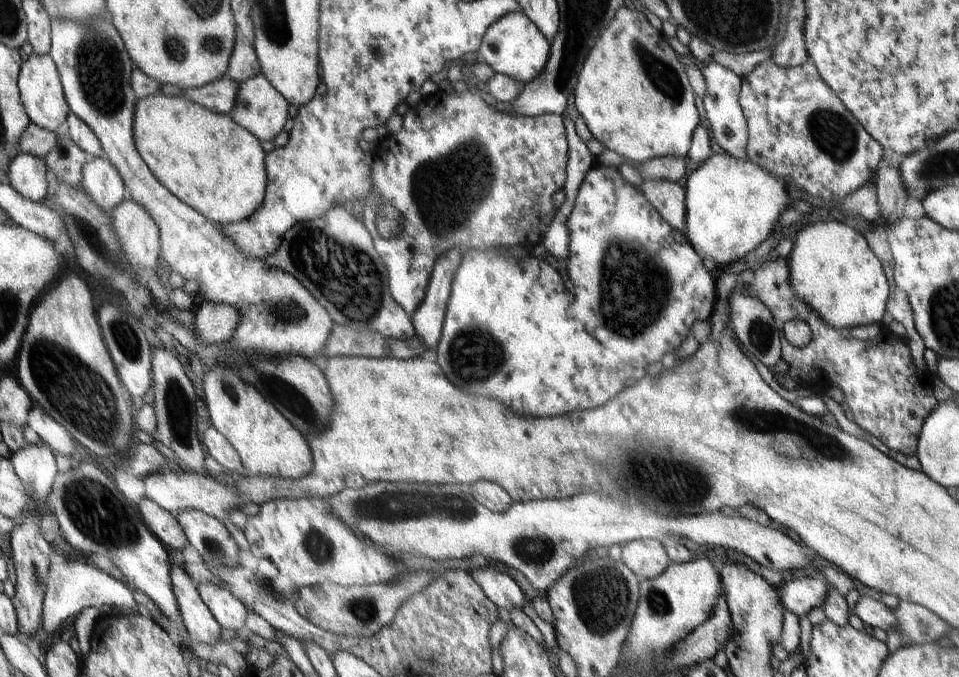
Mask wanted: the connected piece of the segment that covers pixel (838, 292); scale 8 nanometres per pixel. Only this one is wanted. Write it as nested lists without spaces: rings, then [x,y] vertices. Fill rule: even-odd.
[[[834,219],[824,222],[808,222],[800,230],[793,233],[793,247],[790,254],[785,258],[788,260],[790,270],[790,288],[794,294],[808,303],[808,308],[814,310],[828,326],[842,329],[873,325],[881,327],[882,316],[886,312],[886,303],[891,291],[891,279],[889,271],[868,244],[861,231],[854,230],[851,226],[835,221]]]

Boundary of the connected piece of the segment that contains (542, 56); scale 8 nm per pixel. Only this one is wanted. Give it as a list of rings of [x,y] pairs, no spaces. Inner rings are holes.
[[[512,12],[504,14],[488,27],[482,37],[477,55],[484,58],[484,62],[493,68],[494,72],[505,74],[525,85],[540,76],[542,70],[546,68],[551,50],[550,44],[551,42],[544,38],[544,34],[523,12]]]

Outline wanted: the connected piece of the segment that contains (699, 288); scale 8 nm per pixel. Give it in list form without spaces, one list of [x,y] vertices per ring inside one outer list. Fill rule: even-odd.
[[[596,162],[590,170],[586,173],[578,194],[575,198],[574,208],[572,214],[566,222],[566,226],[569,232],[569,246],[570,254],[568,255],[567,268],[568,278],[572,282],[572,294],[574,300],[578,304],[582,304],[582,308],[590,308],[594,312],[594,320],[584,320],[587,328],[592,328],[592,334],[594,338],[602,344],[602,346],[608,347],[608,350],[612,350],[614,354],[618,354],[622,360],[631,368],[645,368],[649,364],[654,362],[661,362],[664,354],[676,353],[678,348],[682,346],[682,342],[692,335],[692,324],[702,320],[702,322],[709,322],[710,316],[712,316],[712,310],[714,310],[714,304],[716,304],[716,298],[718,296],[716,284],[714,278],[706,270],[702,263],[703,257],[699,255],[690,244],[688,239],[682,232],[674,230],[662,216],[652,203],[644,196],[644,193],[637,189],[632,184],[628,184],[619,170],[613,166],[606,166],[603,163]],[[618,286],[624,286],[624,300],[614,300],[618,298]]]

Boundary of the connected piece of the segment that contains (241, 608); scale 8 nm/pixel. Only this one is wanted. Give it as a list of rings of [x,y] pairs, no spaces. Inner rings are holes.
[[[212,583],[198,584],[197,591],[202,602],[224,630],[238,632],[244,626],[248,614],[245,604],[228,590],[224,590],[224,587]]]

